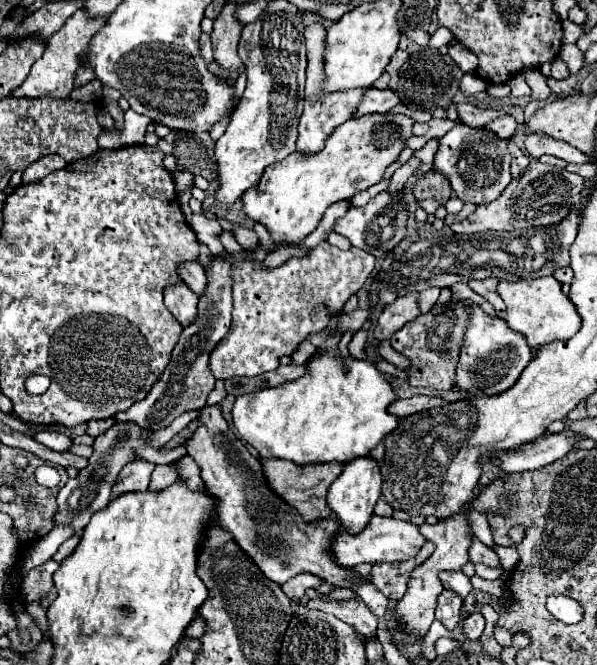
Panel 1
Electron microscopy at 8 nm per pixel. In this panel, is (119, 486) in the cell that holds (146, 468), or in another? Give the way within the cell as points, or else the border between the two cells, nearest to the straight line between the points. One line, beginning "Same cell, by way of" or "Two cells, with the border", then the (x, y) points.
Same cell, by way of (127, 486)

